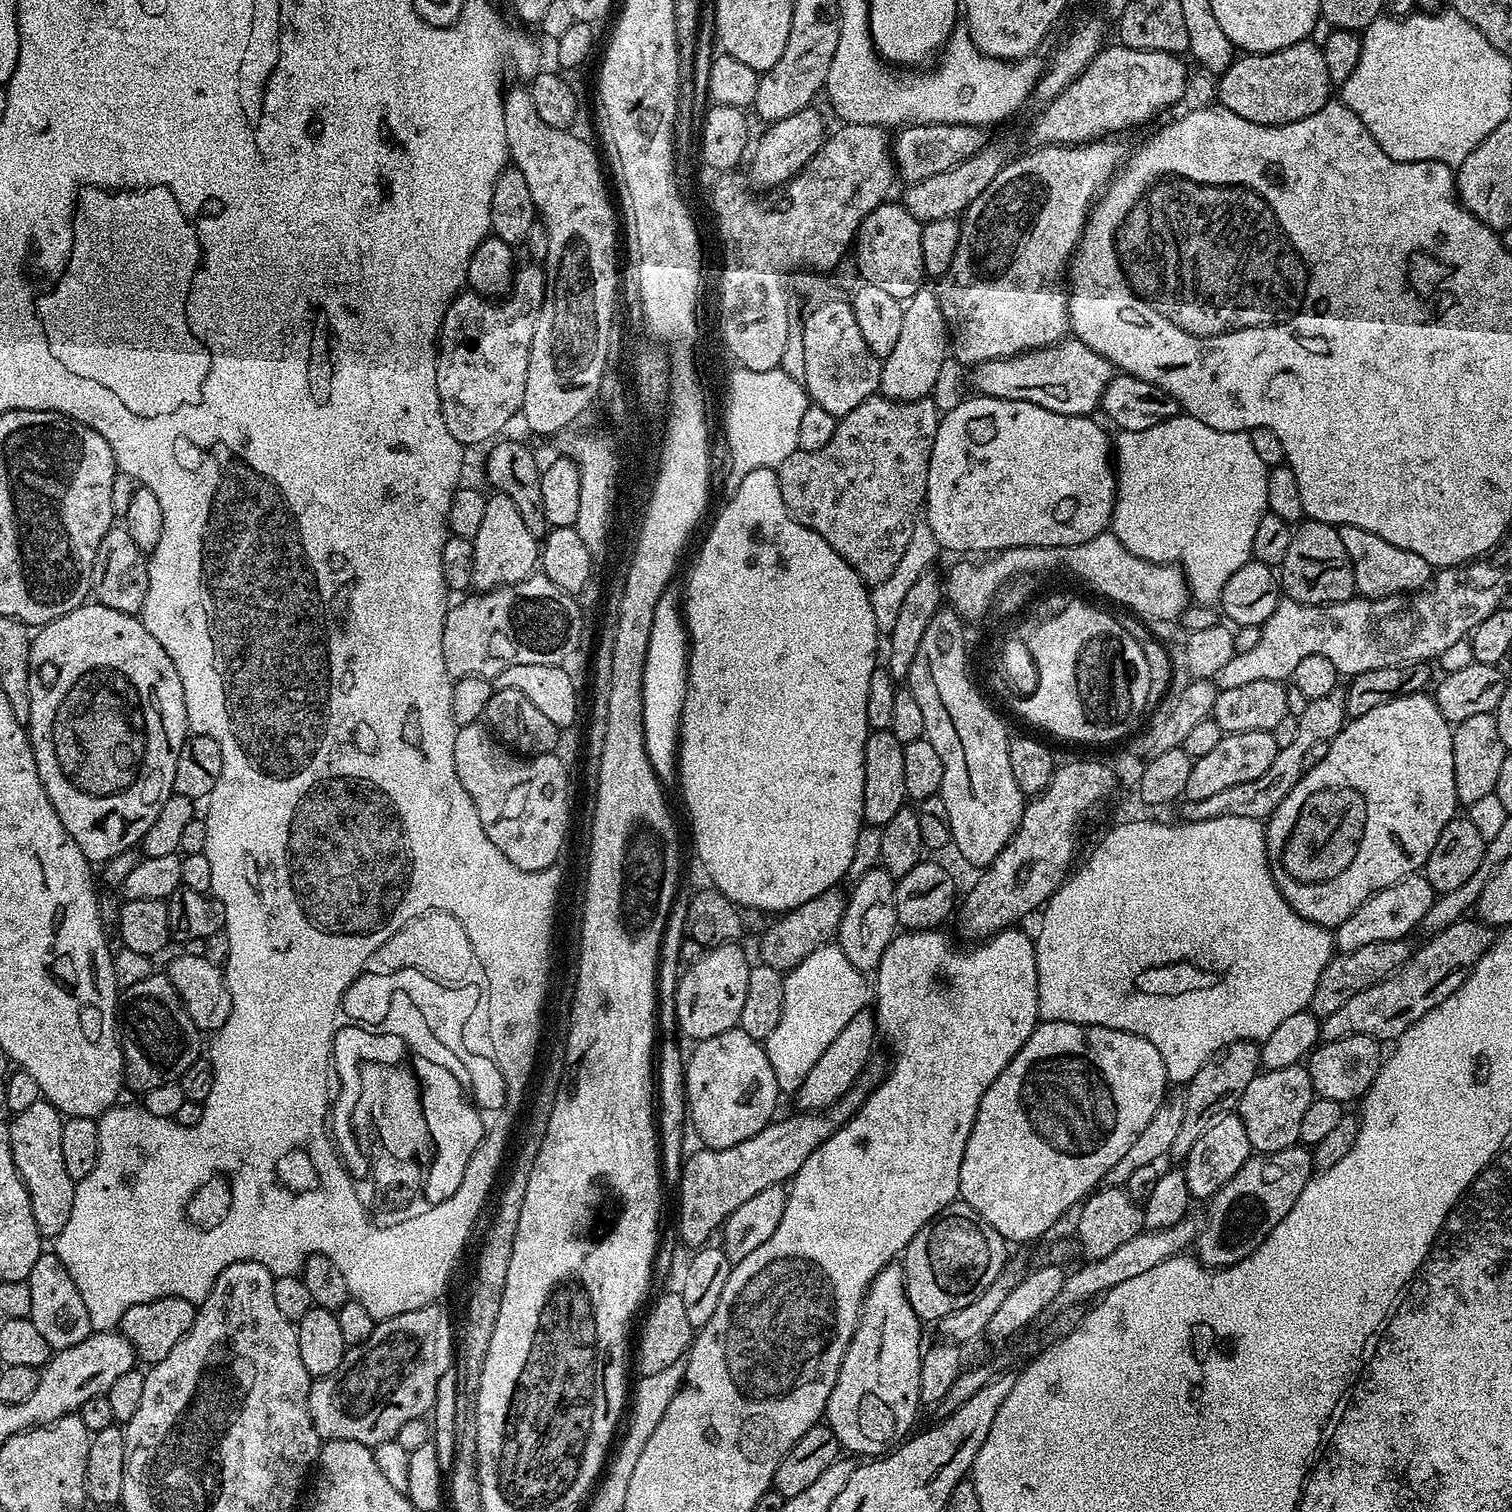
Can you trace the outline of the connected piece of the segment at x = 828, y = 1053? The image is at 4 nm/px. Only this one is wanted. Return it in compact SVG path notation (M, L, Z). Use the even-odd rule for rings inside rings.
M871 1011L854 1014L854 1018L850 1018L850 1022L846 1022L846 1026L838 1033L838 1038L834 1038L834 1042L826 1046L822 1058L814 1062L810 1074L806 1074L802 1086L794 1093L797 1109L823 1110L840 1101L856 1084L857 1078L865 1072L873 1059L872 1043L875 1042L876 1036L878 1040L876 1018Z

